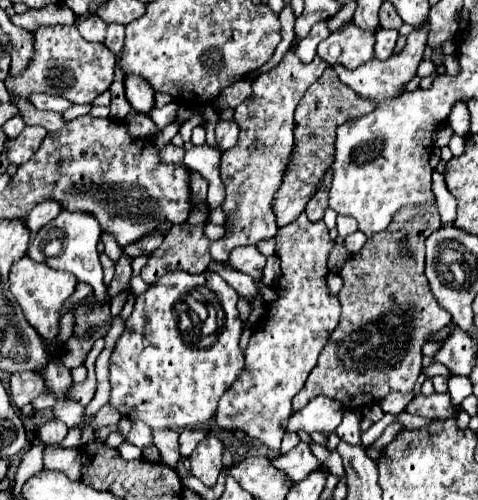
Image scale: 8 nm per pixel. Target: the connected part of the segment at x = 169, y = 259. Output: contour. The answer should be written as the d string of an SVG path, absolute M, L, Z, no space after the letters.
M182 224L182 228L174 228L164 242L160 244L160 248L148 258L144 270L142 270L142 280L146 284L154 284L158 278L162 278L164 274L172 272L172 270L184 270L188 274L202 274L208 264L210 264L210 240L204 236L204 224L192 226L192 224Z

